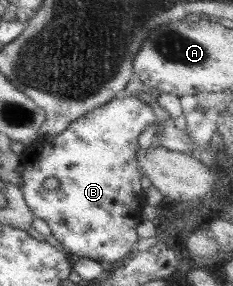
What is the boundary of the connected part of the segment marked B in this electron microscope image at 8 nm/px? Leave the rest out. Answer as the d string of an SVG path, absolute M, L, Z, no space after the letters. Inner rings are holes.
M124 95L84 113L61 133L54 136L38 135L29 145L23 147L19 156L22 167L19 181L24 202L34 217L45 221L65 253L87 257L106 266L113 261L119 261L132 250L139 238L136 227L142 221L141 210L145 204L139 184L141 173L134 156L138 151L137 137L155 122L159 122L159 119L137 95ZM47 178L57 180L58 186L55 190L42 187Z

